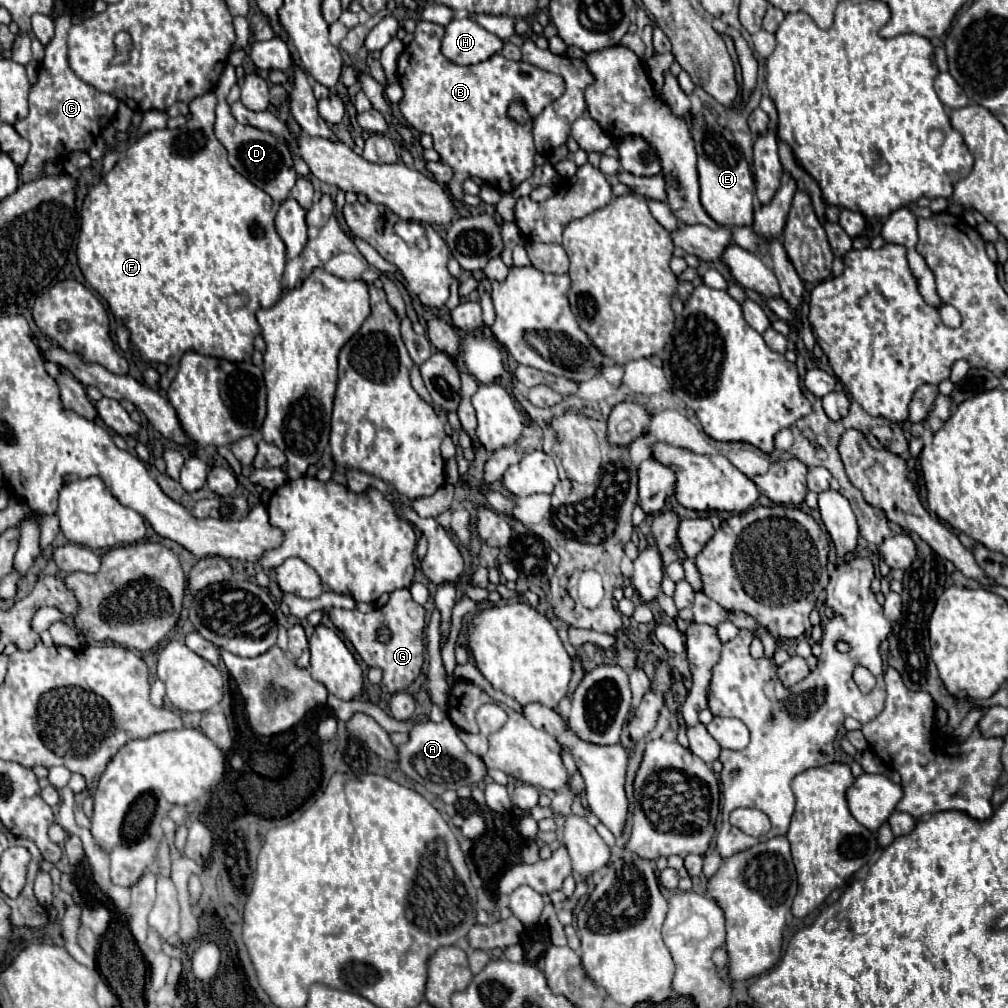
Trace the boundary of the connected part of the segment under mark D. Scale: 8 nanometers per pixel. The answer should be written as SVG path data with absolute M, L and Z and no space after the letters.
M229 62L221 74L221 80L215 88L215 96L217 96L217 122L215 122L215 136L217 140L225 146L227 154L229 154L229 162L231 166L245 176L251 184L255 184L257 188L261 188L263 192L267 192L275 202L283 202L289 196L289 190L295 186L297 182L297 174L293 168L293 158L289 152L289 146L285 142L281 142L277 136L269 134L269 132L261 132L253 126L243 126L239 124L231 112L229 112L229 104L225 102L227 92L231 90L231 86L235 84L235 66Z

